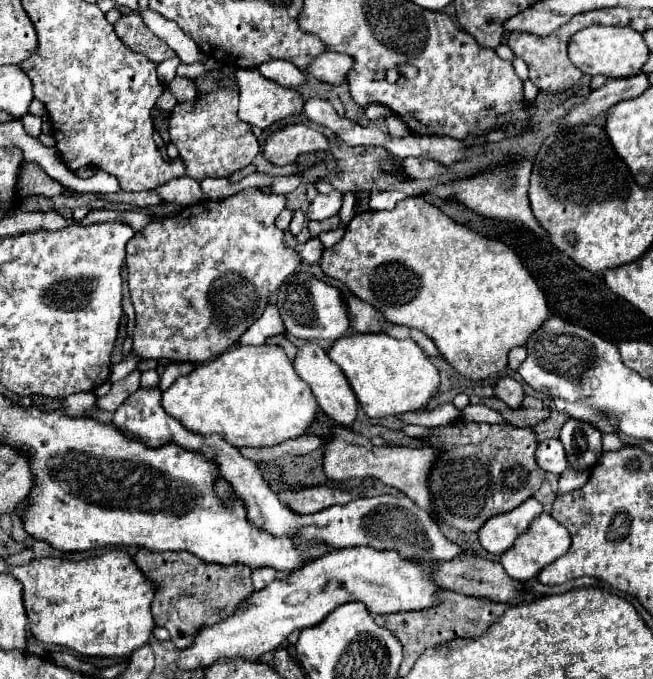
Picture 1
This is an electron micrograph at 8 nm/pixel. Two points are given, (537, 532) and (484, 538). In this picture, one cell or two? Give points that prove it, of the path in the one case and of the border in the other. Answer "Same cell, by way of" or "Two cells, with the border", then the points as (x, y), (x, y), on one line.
Two cells, with the border (500, 556), (513, 547), (515, 540), (522, 533), (525, 533), (529, 524), (532, 524), (532, 521), (537, 516), (540, 516), (541, 513)

